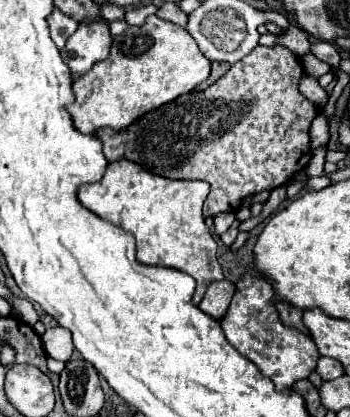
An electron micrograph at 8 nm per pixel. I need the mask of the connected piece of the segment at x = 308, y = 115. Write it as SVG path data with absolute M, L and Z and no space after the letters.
M257 46L241 62L235 62L225 76L203 92L189 92L177 100L145 114L127 130L115 132L103 128L97 138L103 142L103 154L109 162L129 158L145 170L165 178L193 178L205 180L211 192L203 206L203 216L217 216L221 212L237 212L245 198L285 186L295 174L303 172L309 162L309 126L317 116L317 106L299 92L299 76L303 72L301 60L283 46Z

